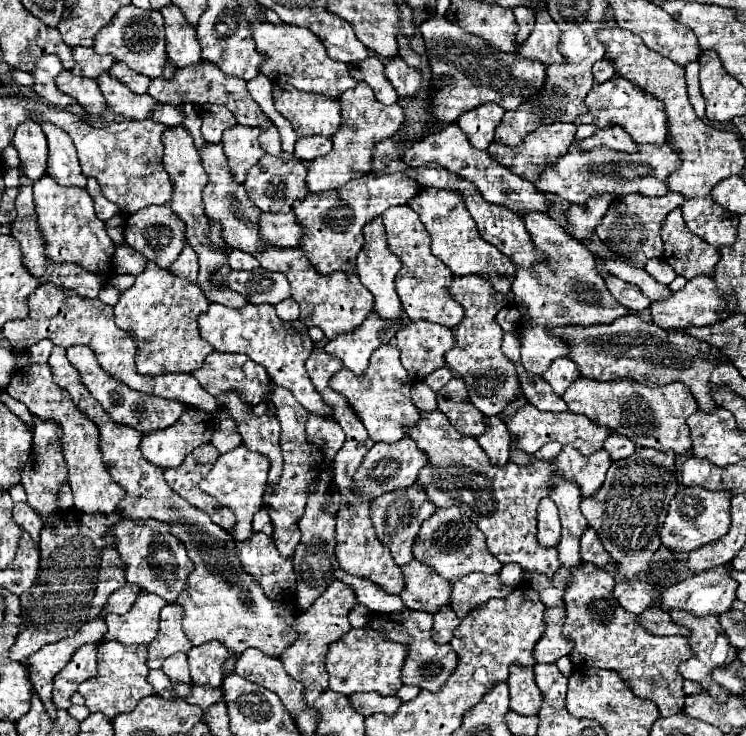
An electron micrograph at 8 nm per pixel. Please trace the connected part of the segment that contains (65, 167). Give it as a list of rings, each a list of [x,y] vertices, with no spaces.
[[[41,122],[41,128],[47,136],[49,142],[49,164],[47,164],[47,174],[61,186],[87,186],[87,178],[81,172],[75,146],[63,130],[57,126],[51,126],[51,122]]]

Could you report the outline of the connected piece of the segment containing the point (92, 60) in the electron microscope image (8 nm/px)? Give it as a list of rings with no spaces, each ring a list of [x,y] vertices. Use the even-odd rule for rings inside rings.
[[[73,48],[75,68],[71,70],[75,76],[97,78],[103,70],[109,70],[117,60],[113,56],[95,54],[93,48]]]

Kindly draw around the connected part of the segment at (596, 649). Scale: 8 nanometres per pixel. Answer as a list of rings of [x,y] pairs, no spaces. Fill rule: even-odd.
[[[581,564],[577,566],[577,570],[573,572],[573,582],[567,586],[565,590],[565,608],[567,608],[567,618],[563,624],[563,634],[565,638],[575,642],[575,648],[571,652],[571,662],[579,668],[611,668],[615,670],[623,682],[631,688],[631,692],[637,698],[645,698],[645,700],[653,700],[659,708],[661,716],[673,716],[679,714],[683,710],[683,702],[685,702],[685,694],[683,694],[683,676],[677,672],[677,666],[681,662],[685,662],[687,658],[691,658],[691,648],[687,646],[687,638],[685,636],[667,636],[667,638],[657,638],[653,634],[649,634],[647,630],[643,630],[637,622],[635,622],[635,614],[625,612],[619,602],[615,602],[613,598],[613,586],[615,580],[613,576],[597,566],[591,564]]]

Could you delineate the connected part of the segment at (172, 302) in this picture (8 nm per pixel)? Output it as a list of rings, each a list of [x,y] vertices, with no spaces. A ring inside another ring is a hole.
[[[147,262],[145,270],[137,276],[135,284],[121,294],[114,306],[114,321],[137,344],[137,372],[159,376],[167,372],[193,372],[203,364],[203,358],[213,352],[213,346],[199,336],[197,316],[207,312],[207,298],[199,286],[175,278],[169,270],[159,270]]]

